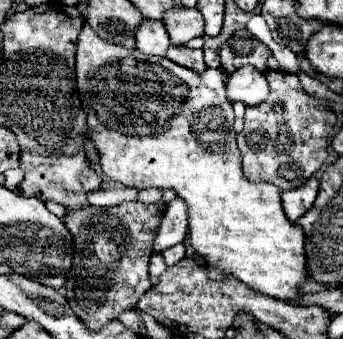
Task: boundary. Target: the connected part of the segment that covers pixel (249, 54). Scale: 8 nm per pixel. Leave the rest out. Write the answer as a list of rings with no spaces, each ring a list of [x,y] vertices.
[[[246,30],[230,36],[220,48],[220,64],[226,74],[234,74],[238,68],[248,64],[260,72],[266,72],[266,62],[270,56],[270,48]]]

